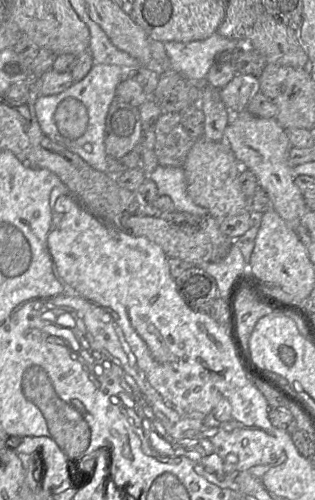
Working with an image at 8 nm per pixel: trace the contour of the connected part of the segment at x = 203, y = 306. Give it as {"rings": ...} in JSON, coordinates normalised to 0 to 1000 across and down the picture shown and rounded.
{"rings":[[[610,532],[556,560],[562,582],[594,612],[619,624],[663,628],[692,596],[686,560],[632,532]]]}

